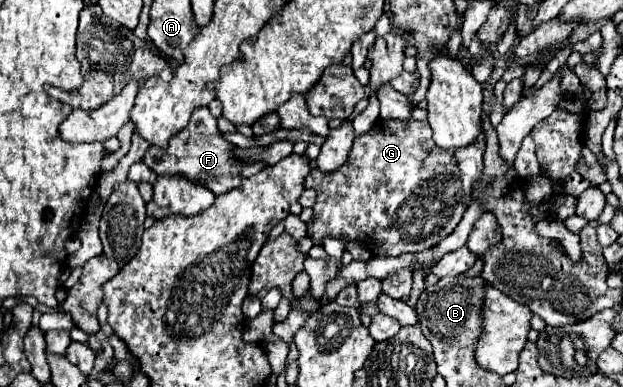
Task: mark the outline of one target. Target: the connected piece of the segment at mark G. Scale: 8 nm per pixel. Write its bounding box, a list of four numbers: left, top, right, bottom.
[305,121,483,257]

